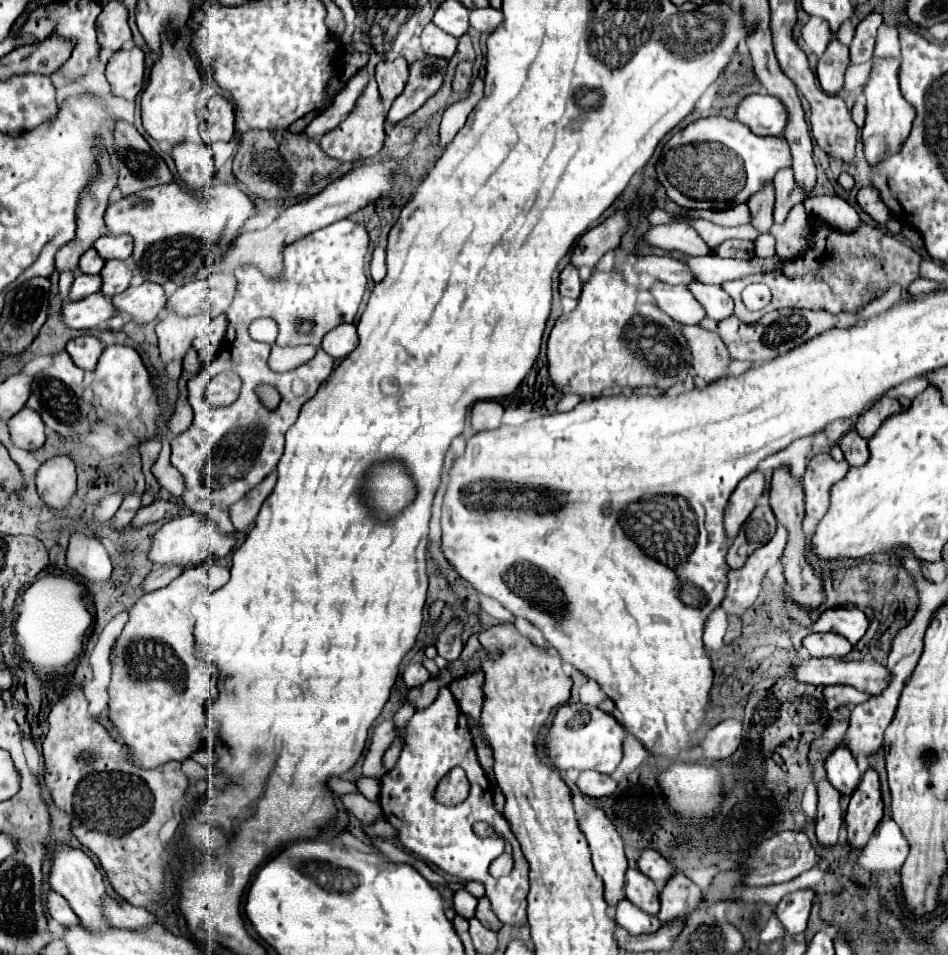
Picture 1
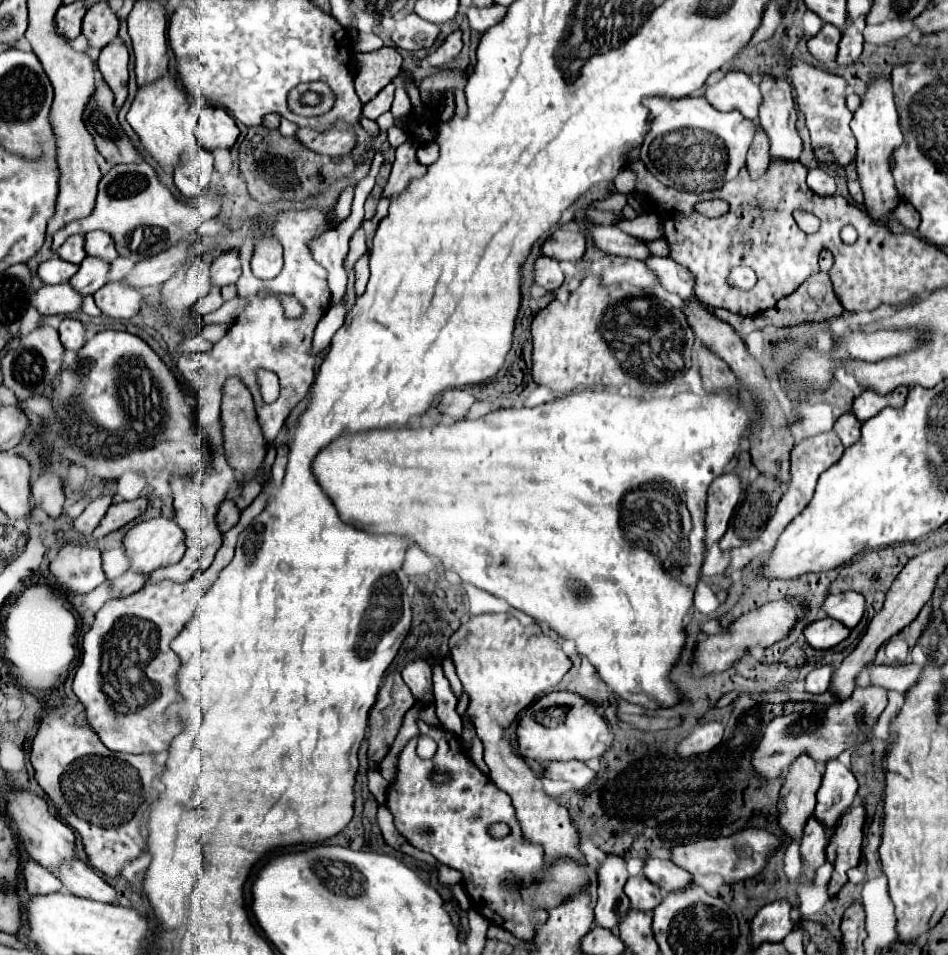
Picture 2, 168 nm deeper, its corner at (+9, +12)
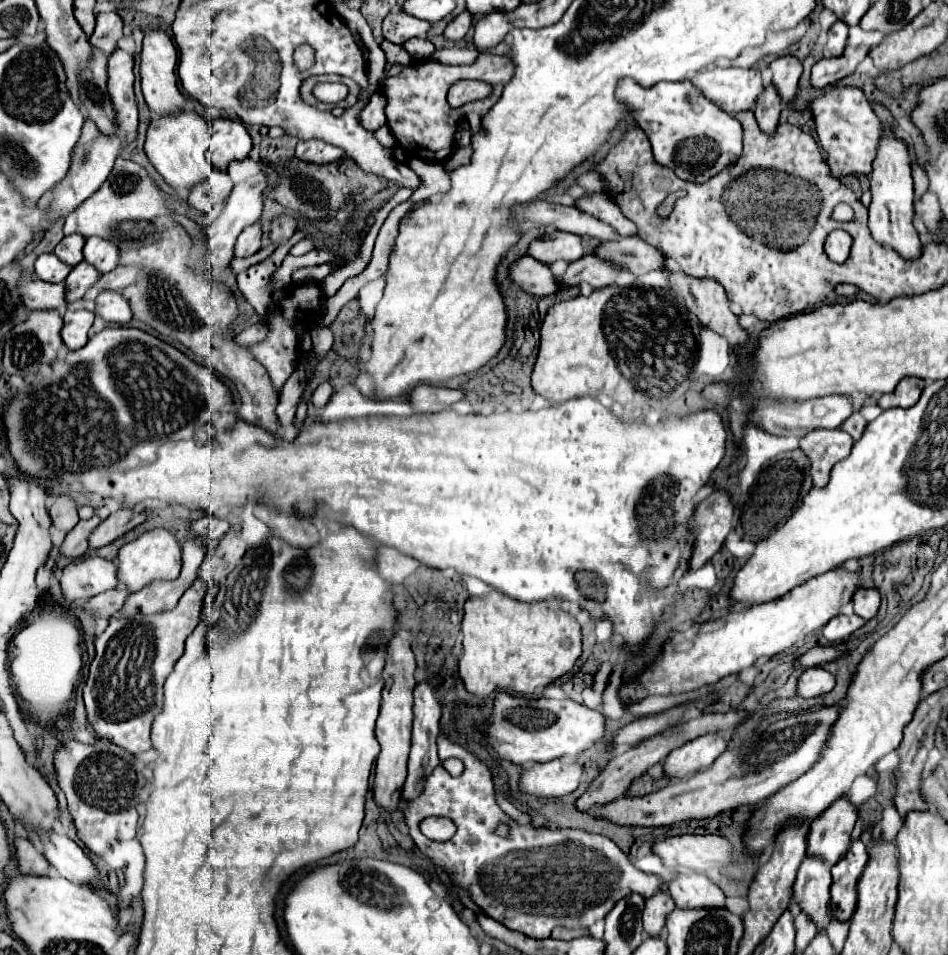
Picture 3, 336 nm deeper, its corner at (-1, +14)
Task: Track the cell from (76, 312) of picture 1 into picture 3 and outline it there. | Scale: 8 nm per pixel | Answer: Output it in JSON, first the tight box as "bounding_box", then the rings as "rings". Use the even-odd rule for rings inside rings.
{"bounding_box":[21,281,67,309],"rings":[[[21,281],[21,301],[23,305],[33,309],[61,309],[67,305],[65,301],[65,285],[63,283],[47,283],[47,281]]]}

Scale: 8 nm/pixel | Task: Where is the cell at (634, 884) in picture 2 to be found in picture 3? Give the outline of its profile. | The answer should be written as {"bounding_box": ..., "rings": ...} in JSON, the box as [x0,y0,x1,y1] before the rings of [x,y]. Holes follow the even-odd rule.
{"bounding_box":[643,891,675,937],"rings":[[[661,891],[649,901],[645,901],[645,911],[643,911],[645,933],[649,937],[659,937],[659,933],[665,927],[665,919],[673,909],[675,909],[675,901],[667,891]]]}

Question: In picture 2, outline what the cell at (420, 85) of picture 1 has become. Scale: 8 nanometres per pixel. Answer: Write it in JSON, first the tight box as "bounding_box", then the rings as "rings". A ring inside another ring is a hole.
{"bounding_box":[363,83,395,121],"rings":[[[389,83],[385,89],[379,91],[379,95],[375,99],[371,99],[369,103],[363,105],[363,115],[367,119],[373,119],[375,121],[381,113],[385,113],[385,111],[391,109],[393,95],[395,95],[395,83]]]}

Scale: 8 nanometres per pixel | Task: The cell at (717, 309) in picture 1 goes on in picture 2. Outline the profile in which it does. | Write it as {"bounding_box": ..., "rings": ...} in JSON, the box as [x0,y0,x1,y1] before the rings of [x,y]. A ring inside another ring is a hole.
{"bounding_box":[645,257,695,301],"rings":[[[651,257],[645,263],[659,277],[663,289],[677,293],[685,301],[695,299],[695,289],[693,289],[695,277],[691,275],[691,271],[679,267],[679,263],[675,263],[669,257]]]}

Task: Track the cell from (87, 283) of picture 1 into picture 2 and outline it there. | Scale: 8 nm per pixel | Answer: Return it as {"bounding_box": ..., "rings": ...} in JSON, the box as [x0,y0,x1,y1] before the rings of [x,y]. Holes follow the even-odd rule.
{"bounding_box":[39,259,77,285],"rings":[[[49,259],[39,265],[39,277],[47,285],[57,285],[57,283],[67,283],[75,273],[77,273],[75,263],[67,263],[63,259]]]}

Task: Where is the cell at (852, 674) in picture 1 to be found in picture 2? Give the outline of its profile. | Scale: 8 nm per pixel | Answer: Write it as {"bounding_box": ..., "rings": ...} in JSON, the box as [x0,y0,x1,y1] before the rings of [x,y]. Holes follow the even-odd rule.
{"bounding_box":[869,663,921,695],"rings":[[[905,663],[905,665],[869,665],[869,679],[873,685],[883,687],[883,689],[895,689],[901,695],[911,689],[921,673],[921,665],[915,663]]]}

